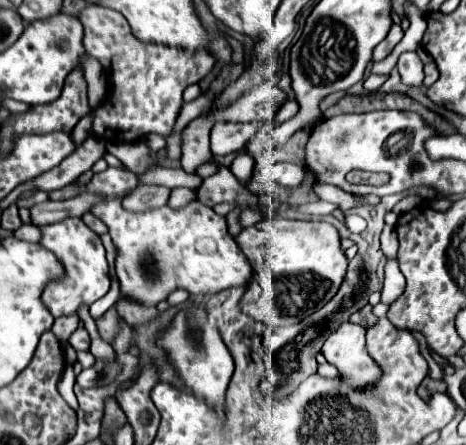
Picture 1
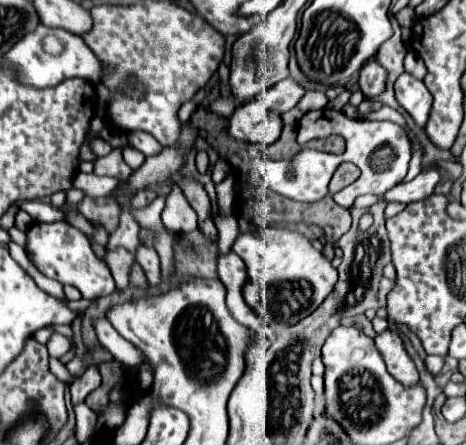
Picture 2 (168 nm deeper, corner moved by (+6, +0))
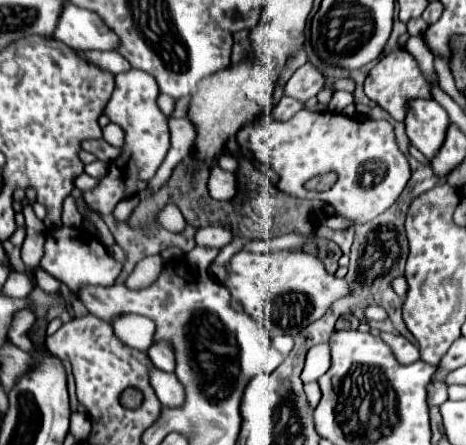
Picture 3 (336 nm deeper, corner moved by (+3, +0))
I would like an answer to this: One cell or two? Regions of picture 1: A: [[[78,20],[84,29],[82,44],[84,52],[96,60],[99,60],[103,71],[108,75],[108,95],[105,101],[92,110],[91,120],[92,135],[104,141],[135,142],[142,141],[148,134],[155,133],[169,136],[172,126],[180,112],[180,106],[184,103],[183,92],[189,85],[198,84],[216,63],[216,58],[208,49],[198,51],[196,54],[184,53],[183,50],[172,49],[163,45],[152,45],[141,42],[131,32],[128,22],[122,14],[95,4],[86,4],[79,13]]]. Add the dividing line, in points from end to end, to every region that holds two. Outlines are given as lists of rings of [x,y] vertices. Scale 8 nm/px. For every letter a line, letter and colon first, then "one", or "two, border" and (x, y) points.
A: one

